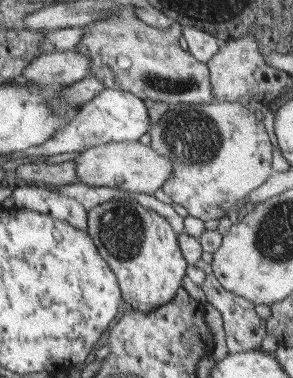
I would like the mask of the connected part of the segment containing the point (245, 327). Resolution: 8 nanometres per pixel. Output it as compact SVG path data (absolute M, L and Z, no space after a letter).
M208 275L201 288L205 291L207 302L211 303L222 314L228 352L236 354L247 350L260 349L262 340L267 336L267 318L258 315L257 304L228 291L217 279L214 279L214 275Z

